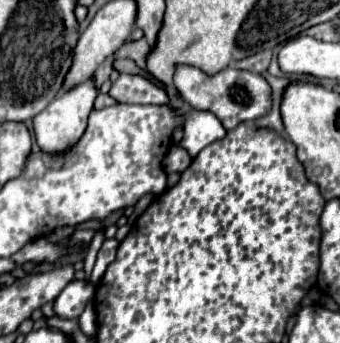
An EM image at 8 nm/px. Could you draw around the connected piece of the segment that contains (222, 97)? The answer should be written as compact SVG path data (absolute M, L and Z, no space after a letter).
M180 65L180 67L176 67L174 85L176 85L178 93L182 95L182 99L192 109L214 113L220 119L220 123L224 125L224 129L234 129L242 121L254 121L254 119L266 115L270 109L270 87L268 87L266 79L256 73L250 73L250 71L226 67L220 73L208 77L196 67Z

